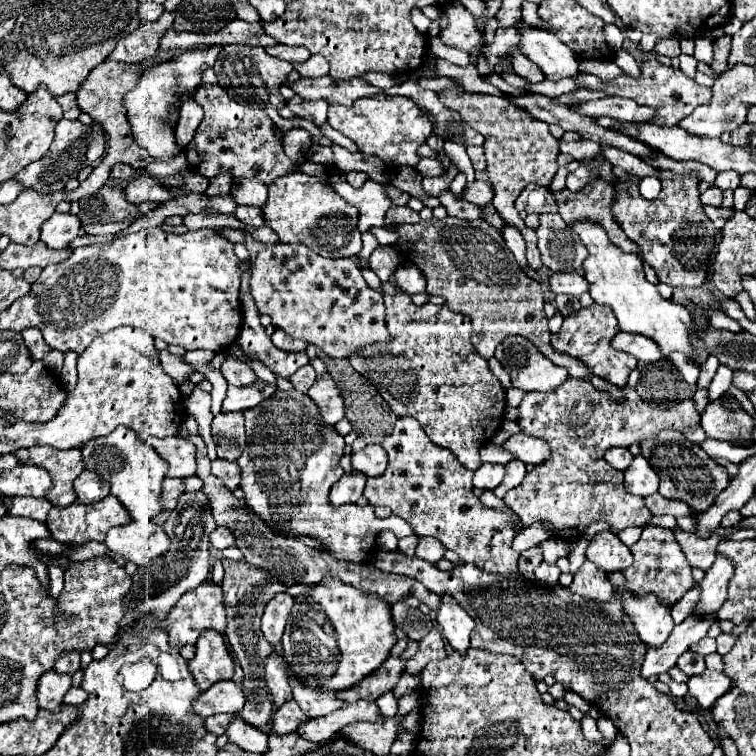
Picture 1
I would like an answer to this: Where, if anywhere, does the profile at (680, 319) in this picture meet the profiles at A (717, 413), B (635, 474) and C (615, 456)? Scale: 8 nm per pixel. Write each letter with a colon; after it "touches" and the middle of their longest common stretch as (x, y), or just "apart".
A: apart
B: apart
C: apart

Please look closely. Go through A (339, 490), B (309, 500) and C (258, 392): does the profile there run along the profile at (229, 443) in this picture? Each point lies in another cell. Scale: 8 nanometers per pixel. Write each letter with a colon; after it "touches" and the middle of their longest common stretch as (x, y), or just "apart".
A: apart
B: touches (245, 436)
C: touches (231, 411)

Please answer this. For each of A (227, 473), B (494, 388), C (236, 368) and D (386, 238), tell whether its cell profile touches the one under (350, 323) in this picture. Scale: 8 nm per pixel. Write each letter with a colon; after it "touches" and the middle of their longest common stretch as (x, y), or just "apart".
A: apart
B: touches (385, 328)
C: apart
D: apart

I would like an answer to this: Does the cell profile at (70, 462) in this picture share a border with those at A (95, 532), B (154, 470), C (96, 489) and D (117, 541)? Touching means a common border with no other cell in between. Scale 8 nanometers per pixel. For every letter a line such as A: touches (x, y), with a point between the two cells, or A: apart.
A: touches (64, 507)
B: touches (83, 458)
C: touches (73, 484)
D: apart

